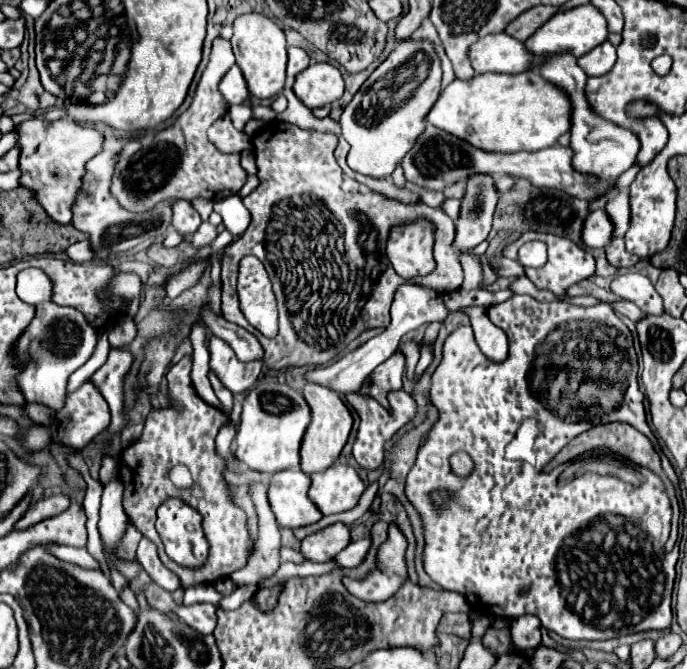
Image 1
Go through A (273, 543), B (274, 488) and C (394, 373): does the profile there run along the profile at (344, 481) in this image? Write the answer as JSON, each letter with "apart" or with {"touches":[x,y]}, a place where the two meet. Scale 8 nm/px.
{"A":"apart","B":{"touches":[311,499]},"C":"apart"}

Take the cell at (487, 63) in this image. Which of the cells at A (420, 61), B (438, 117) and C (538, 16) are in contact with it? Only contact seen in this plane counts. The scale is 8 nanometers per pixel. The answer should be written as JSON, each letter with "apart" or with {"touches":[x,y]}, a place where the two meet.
{"A":"apart","B":{"touches":[503,72]},"C":{"touches":[513,37]}}

